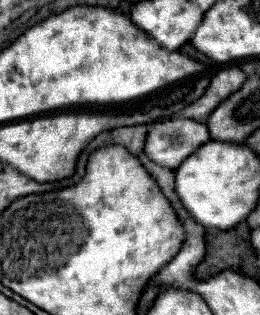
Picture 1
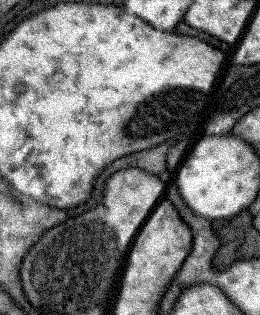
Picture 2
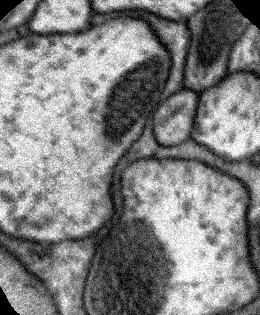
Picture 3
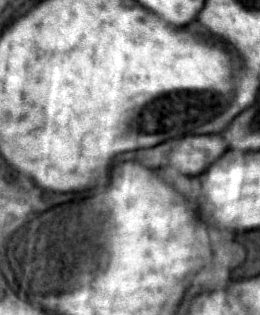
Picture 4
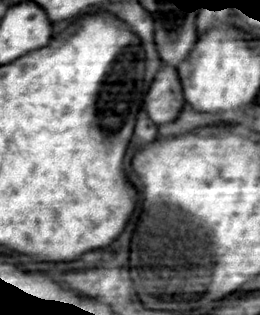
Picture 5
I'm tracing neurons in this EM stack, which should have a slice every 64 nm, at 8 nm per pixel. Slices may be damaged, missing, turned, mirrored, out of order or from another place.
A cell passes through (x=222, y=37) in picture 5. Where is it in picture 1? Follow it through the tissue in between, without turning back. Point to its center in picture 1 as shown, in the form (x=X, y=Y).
(x=223, y=182)

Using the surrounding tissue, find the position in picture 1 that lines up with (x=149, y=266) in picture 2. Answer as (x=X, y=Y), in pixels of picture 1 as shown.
(x=144, y=261)

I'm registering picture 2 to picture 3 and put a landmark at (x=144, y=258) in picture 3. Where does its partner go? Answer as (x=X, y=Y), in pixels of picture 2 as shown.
(x=107, y=258)

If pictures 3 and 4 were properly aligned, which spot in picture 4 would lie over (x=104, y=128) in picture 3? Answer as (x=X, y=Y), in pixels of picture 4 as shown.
(x=128, y=118)

